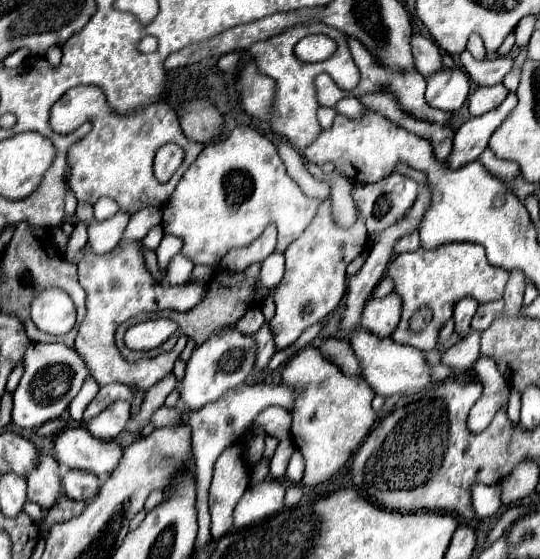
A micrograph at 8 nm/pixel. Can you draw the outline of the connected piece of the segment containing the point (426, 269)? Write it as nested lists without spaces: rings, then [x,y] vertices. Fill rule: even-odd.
[[[448,243],[434,251],[426,251],[420,247],[418,251],[396,255],[386,269],[386,277],[394,281],[394,293],[402,299],[402,319],[392,333],[392,339],[400,345],[412,345],[422,351],[430,351],[438,341],[440,329],[452,317],[454,305],[460,299],[474,297],[478,303],[502,299],[508,275],[510,273],[506,269],[492,267],[486,261],[482,245],[476,243]],[[420,305],[428,305],[434,317],[422,333],[412,333],[408,331],[408,319]]]

